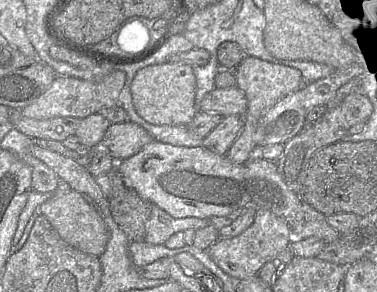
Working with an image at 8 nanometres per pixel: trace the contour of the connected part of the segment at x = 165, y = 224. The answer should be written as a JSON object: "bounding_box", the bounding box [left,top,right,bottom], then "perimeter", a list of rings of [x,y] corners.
{"bounding_box":[145,205,210,245],"perimeter":[[[152,205],[146,223],[145,241],[162,245],[173,234],[187,229],[200,229],[210,224],[210,220],[198,217],[174,218],[157,205]]]}

